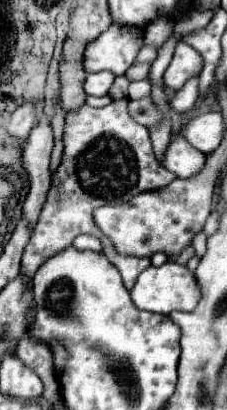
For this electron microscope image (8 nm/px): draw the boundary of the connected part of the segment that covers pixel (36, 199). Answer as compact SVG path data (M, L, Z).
M42 118L38 126L32 128L28 142L24 144L24 154L22 154L22 164L30 180L30 190L24 200L22 212L24 216L36 224L38 212L46 200L46 192L50 188L50 152L52 152L52 128L50 120Z

